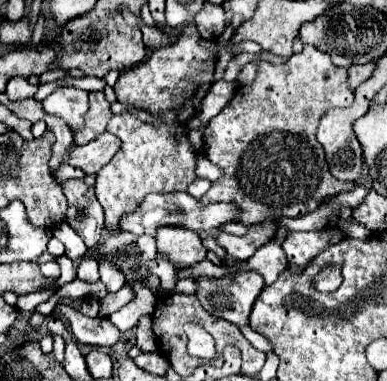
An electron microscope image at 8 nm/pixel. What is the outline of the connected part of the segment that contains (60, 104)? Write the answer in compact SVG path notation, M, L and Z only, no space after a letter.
M58 87L42 101L42 107L46 113L64 119L74 131L82 125L82 117L88 111L88 91L76 87Z

